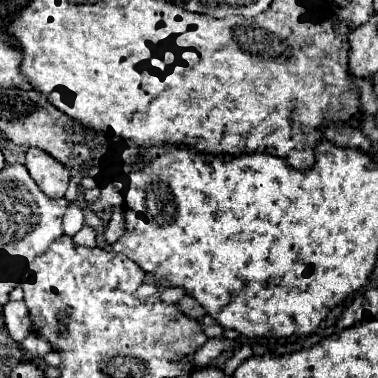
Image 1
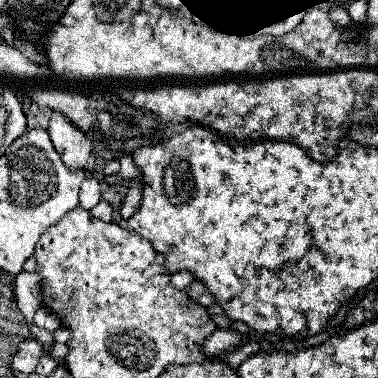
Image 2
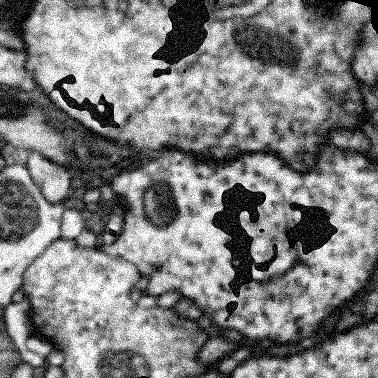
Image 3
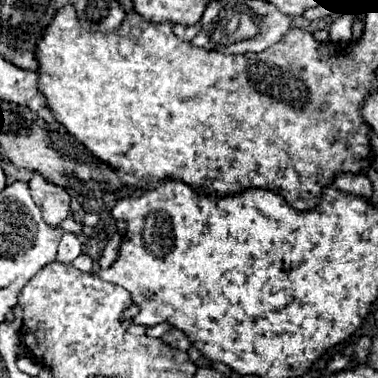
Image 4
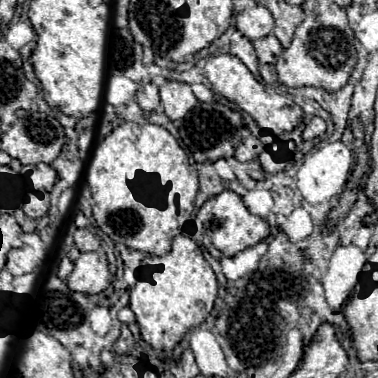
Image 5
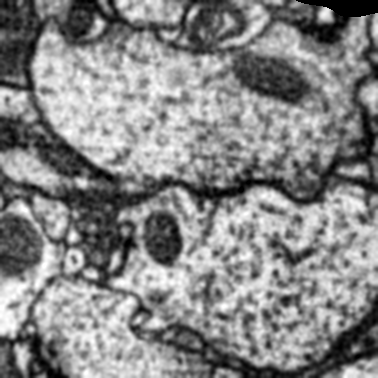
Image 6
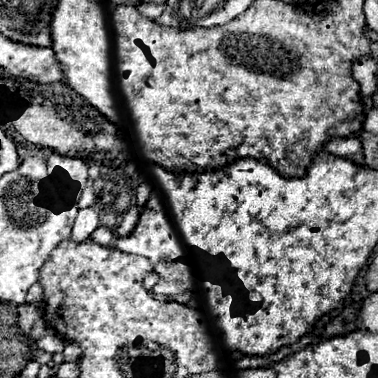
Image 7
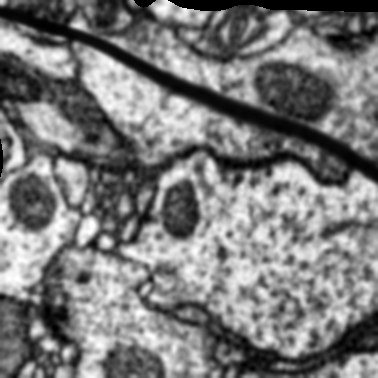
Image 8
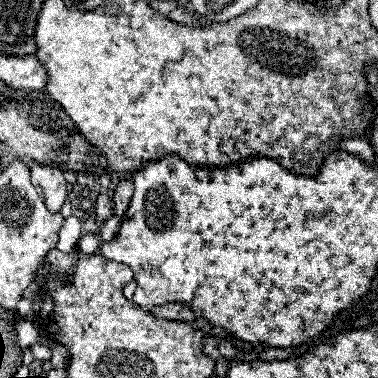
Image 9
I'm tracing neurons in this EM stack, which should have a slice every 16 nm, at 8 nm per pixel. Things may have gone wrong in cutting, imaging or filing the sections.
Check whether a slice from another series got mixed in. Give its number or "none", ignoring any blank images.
5

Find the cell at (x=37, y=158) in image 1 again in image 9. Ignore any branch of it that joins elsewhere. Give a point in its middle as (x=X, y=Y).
(x=49, y=182)

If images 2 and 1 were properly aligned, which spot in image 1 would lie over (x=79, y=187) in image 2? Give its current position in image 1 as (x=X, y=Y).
(x=61, y=217)

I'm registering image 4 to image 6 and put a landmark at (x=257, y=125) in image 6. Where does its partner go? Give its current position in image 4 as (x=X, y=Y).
(x=262, y=132)

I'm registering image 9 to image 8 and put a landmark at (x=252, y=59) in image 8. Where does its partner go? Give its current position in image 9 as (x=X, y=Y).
(x=230, y=24)

